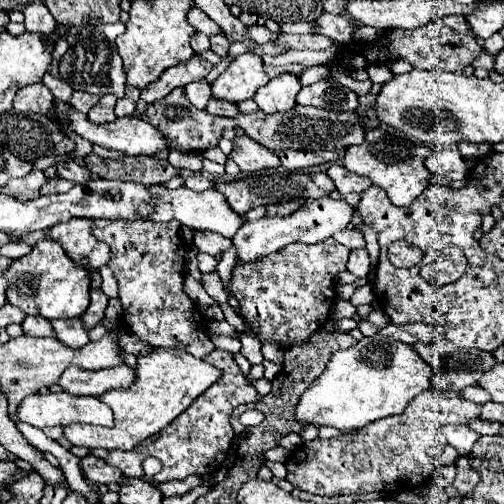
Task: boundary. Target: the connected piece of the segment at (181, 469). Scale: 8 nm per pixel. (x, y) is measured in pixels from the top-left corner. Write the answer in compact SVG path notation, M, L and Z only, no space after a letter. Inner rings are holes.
M215 349L205 357L211 365L219 367L223 371L221 379L207 389L189 409L183 411L183 415L177 417L177 421L171 421L167 429L159 431L159 435L149 437L147 441L141 441L135 449L131 451L111 451L105 461L117 469L123 471L125 477L143 477L143 467L141 463L145 457L153 455L163 463L163 469L153 477L153 483L163 483L163 481L173 481L173 479L185 479L187 475L199 475L199 477L211 477L217 473L229 453L231 441L233 441L233 429L229 425L231 411L241 405L241 403L255 403L259 401L259 393L245 381L241 375L239 365L235 363L235 355L229 351Z

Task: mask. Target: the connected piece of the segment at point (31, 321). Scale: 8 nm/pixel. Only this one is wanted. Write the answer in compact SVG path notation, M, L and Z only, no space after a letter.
M27 315L21 325L23 325L23 333L25 335L33 335L33 337L55 337L55 331L51 329L51 323L47 319Z

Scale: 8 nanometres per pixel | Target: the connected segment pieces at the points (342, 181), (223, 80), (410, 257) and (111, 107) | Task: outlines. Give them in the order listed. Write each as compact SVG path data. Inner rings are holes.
M333 163L329 169L327 169L327 175L333 179L337 191L341 195L347 195L347 193L363 193L363 189L367 189L371 185L371 181L367 181L365 177L359 177L359 175L353 175L351 171L347 171L343 165L337 165Z
M243 53L231 61L225 73L211 85L213 97L225 99L231 103L241 103L255 95L259 87L269 81L263 73L263 59L255 53Z
M400 240L388 246L388 257L391 263L398 268L410 268L416 265L422 258L422 251Z
M103 95L101 101L89 111L89 119L93 123L103 123L103 121L115 121L115 103L117 97L115 95Z

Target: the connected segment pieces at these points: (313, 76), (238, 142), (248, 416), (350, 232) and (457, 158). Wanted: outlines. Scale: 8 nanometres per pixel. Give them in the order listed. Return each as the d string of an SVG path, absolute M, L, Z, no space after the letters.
M319 65L319 67L307 67L301 75L301 83L303 85L313 85L323 81L329 75L329 67L327 65Z
M247 135L235 137L235 149L231 153L231 159L239 165L243 173L279 167L279 157L269 149L261 147L259 143L255 143L253 139L249 139Z
M248 410L240 416L240 422L243 425L259 425L264 420L262 412L257 410Z
M343 229L339 233L333 235L333 239L341 245L345 245L347 249L357 249L357 247L365 247L365 239L357 229Z
M435 149L427 159L425 159L425 165L431 173L437 173L437 175L443 175L451 181L457 181L457 179L465 179L467 173L469 173L469 167L467 163L463 161L461 153L457 149Z

